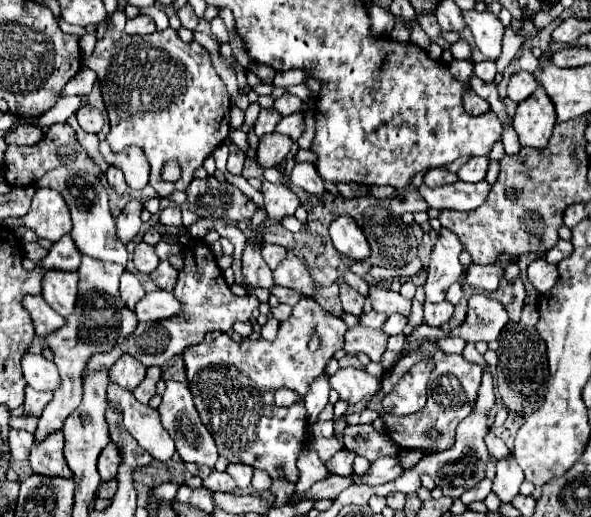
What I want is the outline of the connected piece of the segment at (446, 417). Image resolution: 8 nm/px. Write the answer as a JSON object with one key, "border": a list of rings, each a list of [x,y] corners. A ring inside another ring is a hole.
{"border":[[[425,340],[421,344],[421,350],[409,352],[407,356],[403,356],[401,360],[421,360],[421,356],[435,356],[435,364],[437,368],[431,372],[429,384],[427,384],[427,404],[409,416],[393,416],[387,412],[381,412],[381,398],[383,398],[383,388],[387,388],[387,372],[381,378],[381,390],[377,396],[371,398],[369,408],[377,410],[379,416],[385,422],[387,434],[389,438],[399,444],[401,448],[437,448],[437,450],[445,450],[453,444],[453,436],[455,436],[455,428],[457,424],[471,414],[471,410],[475,408],[475,400],[479,394],[479,386],[481,386],[481,366],[475,362],[469,362],[463,358],[463,354],[445,354],[439,346],[437,340]],[[437,430],[439,436],[431,438],[429,432]]]}

